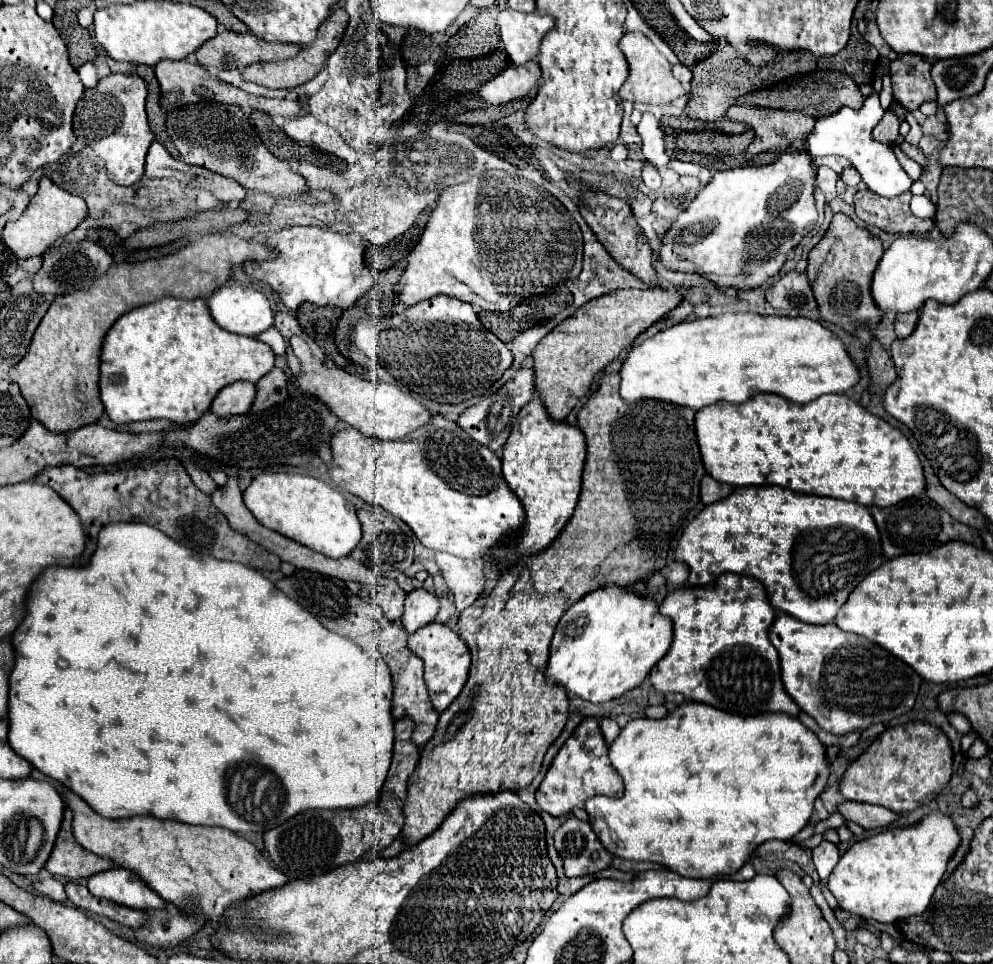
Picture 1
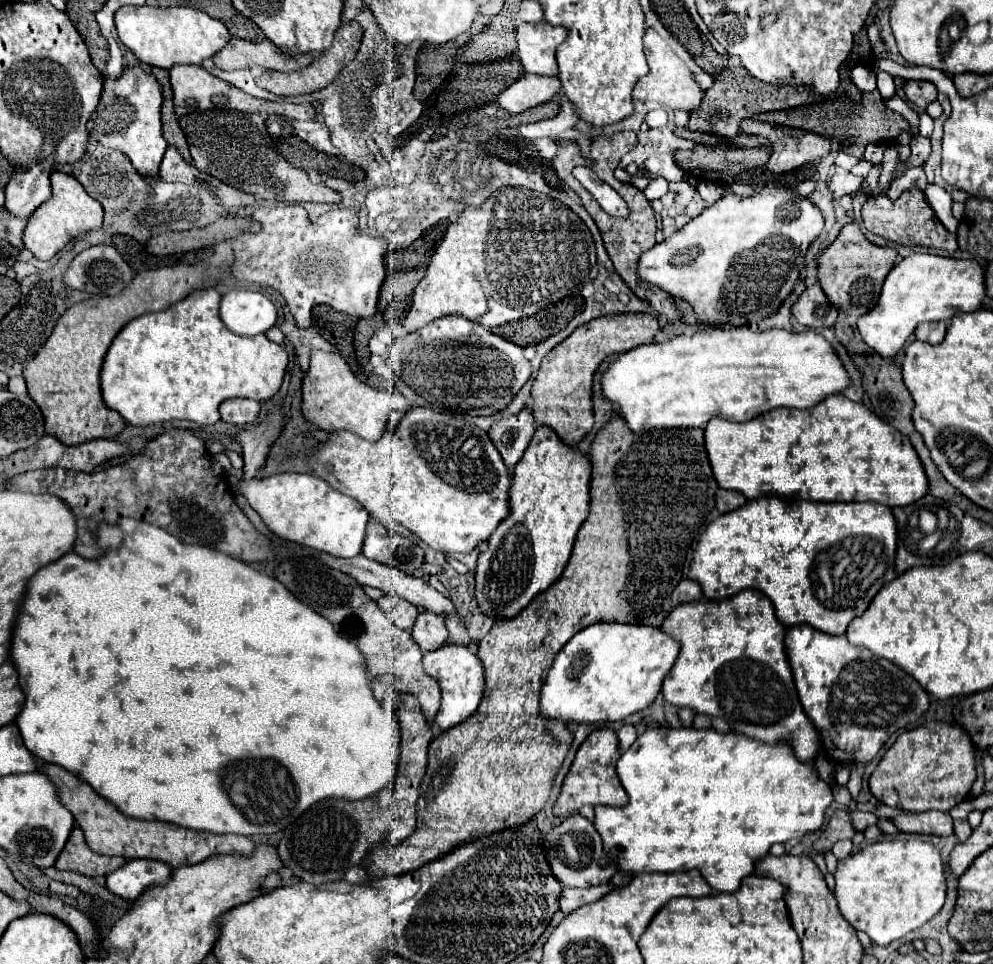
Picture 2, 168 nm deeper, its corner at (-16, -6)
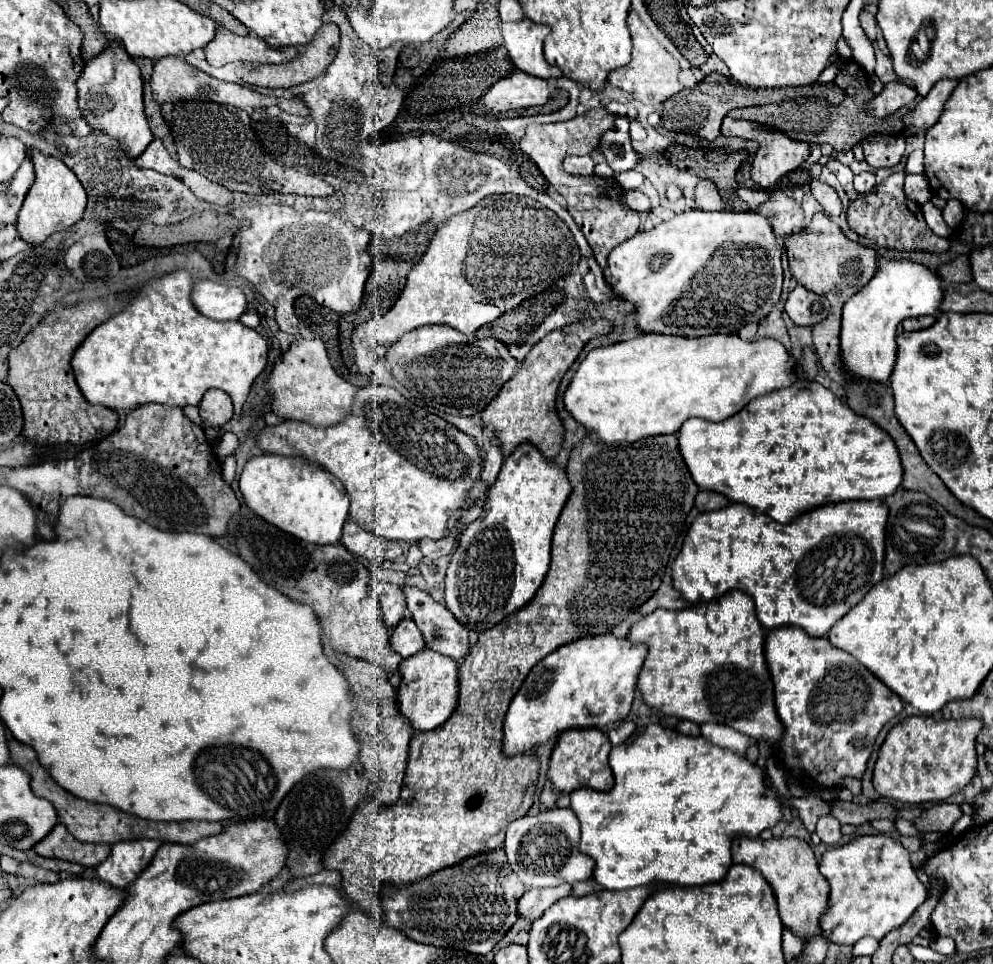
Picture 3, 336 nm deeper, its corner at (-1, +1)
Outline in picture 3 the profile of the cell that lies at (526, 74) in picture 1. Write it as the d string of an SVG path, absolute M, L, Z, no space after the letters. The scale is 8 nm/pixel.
M515 70L513 74L495 82L485 92L481 102L495 112L507 112L515 108L529 108L529 106L545 104L547 96L549 96L547 80L533 78L521 70Z

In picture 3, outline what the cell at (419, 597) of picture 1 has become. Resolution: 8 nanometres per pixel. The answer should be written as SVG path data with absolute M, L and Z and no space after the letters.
M413 618L401 620L401 624L391 634L391 646L403 658L409 658L425 648L425 640L421 638L421 630L417 630L417 624L413 622Z

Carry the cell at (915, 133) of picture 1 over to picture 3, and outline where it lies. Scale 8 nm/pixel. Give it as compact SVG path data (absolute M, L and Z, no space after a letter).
M861 172L855 176L855 190L869 192L875 186L875 172Z

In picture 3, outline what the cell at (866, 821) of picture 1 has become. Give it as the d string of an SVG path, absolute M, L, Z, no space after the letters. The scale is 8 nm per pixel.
M943 802L925 808L923 814L917 820L913 820L913 824L919 832L949 832L953 828L953 822L959 818L961 818L959 806Z

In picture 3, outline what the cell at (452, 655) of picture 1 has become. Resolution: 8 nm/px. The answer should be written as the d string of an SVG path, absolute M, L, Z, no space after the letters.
M421 650L413 658L401 662L403 684L397 690L397 704L403 716L407 716L417 732L427 732L441 726L457 706L457 662L431 650Z

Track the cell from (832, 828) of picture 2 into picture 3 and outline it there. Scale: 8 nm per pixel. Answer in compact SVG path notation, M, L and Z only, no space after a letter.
M833 800L829 802L829 808L831 808L831 816L841 822L841 824L853 824L853 826L859 826L859 824L865 824L869 820L875 820L875 818L889 818L889 820L895 820L895 810L887 804L879 804L879 802L871 802L867 806L861 806L861 804L855 804L855 802L843 802L843 800Z

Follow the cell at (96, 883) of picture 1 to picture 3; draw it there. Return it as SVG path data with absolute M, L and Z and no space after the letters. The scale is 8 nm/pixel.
M129 840L117 842L111 854L95 870L101 882L113 888L127 888L153 860L161 842L157 840Z

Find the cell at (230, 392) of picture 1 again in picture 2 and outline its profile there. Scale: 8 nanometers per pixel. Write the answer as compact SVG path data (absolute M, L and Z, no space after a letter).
M226 399L220 405L220 419L236 427L254 423L258 413L260 413L260 403L252 399Z

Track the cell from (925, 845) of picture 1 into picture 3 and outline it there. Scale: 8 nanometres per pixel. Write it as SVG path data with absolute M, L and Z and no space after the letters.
M887 834L859 836L843 846L829 848L821 856L819 872L825 876L825 880L829 882L829 888L831 888L829 910L821 918L821 928L823 928L823 936L835 944L853 946L863 936L873 936L873 938L881 940L889 930L905 924L911 918L911 914L927 900L927 888L913 872L911 862L909 862L909 852L901 846L901 842L893 840Z

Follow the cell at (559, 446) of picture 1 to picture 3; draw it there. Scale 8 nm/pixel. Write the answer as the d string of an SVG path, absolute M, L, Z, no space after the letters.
M531 442L519 444L501 466L497 482L487 490L481 518L473 520L451 556L445 576L445 600L453 616L467 628L477 632L501 622L511 612L525 606L539 590L551 562L551 536L559 514L571 494L571 482L565 470L547 460Z

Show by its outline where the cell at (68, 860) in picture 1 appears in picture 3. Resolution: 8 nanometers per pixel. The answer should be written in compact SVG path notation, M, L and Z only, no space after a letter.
M59 822L41 842L37 842L33 846L33 850L39 856L45 856L45 858L59 858L59 860L77 862L81 866L91 868L91 866L101 864L109 856L111 846L109 844L85 844L85 842L79 842Z

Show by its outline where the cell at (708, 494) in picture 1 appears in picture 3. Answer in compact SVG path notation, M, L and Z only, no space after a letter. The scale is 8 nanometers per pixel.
M701 490L695 498L695 506L701 510L701 512L709 512L709 510L719 510L719 508L725 508L729 504L729 498L725 498L723 494L717 494L717 492L711 492L711 490Z

